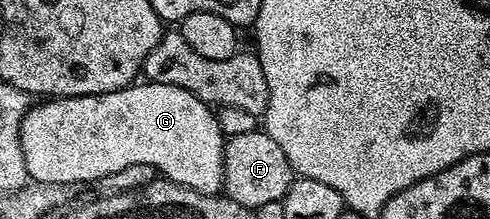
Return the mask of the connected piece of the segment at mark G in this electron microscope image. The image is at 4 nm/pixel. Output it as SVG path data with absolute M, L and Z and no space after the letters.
M135 82L128 88L121 88L108 94L96 94L95 96L63 96L61 98L46 98L35 103L22 120L20 130L20 142L24 150L24 162L26 163L26 175L33 183L58 183L73 186L86 186L90 180L105 181L106 176L116 174L125 167L144 163L155 168L158 174L165 179L176 182L185 188L191 188L202 192L206 196L213 196L223 191L222 171L224 170L224 150L226 149L227 137L223 135L221 126L218 125L218 117L215 109L206 104L196 94L184 90L180 86L164 86L163 84L151 84L149 82Z

